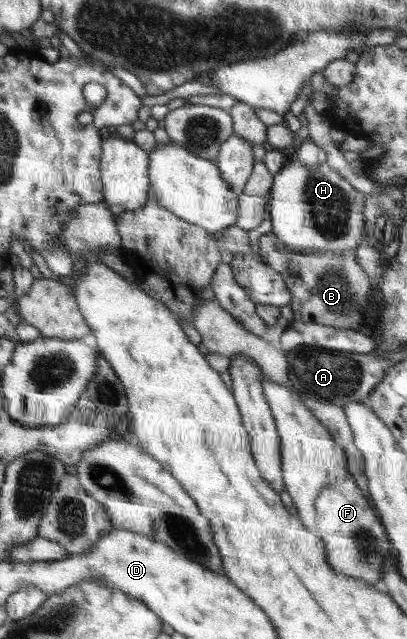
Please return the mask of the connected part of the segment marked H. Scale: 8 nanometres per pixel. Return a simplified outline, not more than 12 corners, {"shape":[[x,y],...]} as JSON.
{"shape":[[289,161],[269,193],[291,254],[363,242],[366,193]]}

